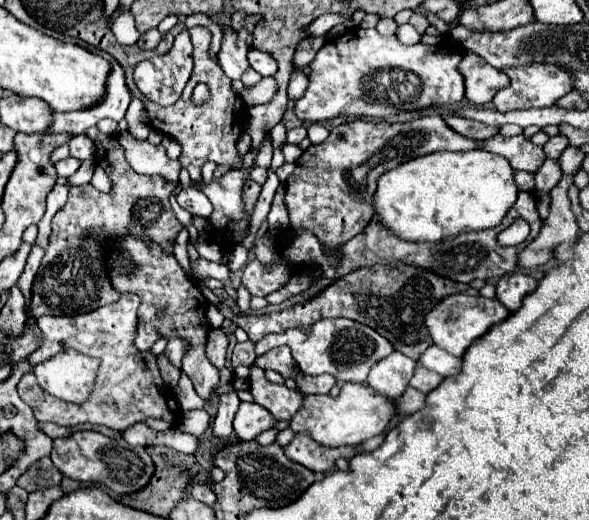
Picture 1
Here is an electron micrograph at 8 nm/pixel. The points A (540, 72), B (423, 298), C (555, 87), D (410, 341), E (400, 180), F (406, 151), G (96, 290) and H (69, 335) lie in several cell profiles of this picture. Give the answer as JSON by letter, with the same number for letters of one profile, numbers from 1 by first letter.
{"A":1,"B":2,"C":1,"D":2,"E":3,"F":4,"G":5,"H":6}

